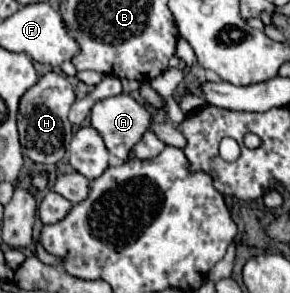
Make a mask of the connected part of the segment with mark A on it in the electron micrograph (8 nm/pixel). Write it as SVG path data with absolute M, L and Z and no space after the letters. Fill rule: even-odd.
M115 95L115 97L107 97L101 99L93 105L91 109L91 125L101 133L109 153L113 157L117 157L119 161L125 161L129 157L131 147L143 137L143 133L149 129L151 125L151 109L137 103L135 99L131 99L129 95Z

